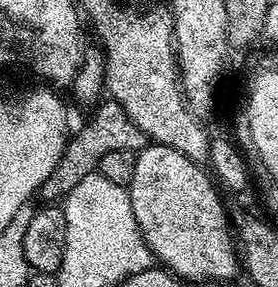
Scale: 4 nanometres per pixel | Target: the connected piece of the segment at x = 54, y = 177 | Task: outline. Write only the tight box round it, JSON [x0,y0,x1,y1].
[41,101,148,200]

